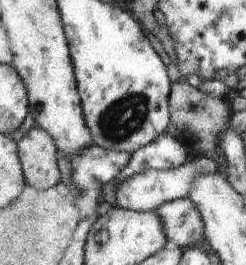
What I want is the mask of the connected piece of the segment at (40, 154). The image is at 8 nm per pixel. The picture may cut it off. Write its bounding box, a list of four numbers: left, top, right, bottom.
[17,124,61,191]

